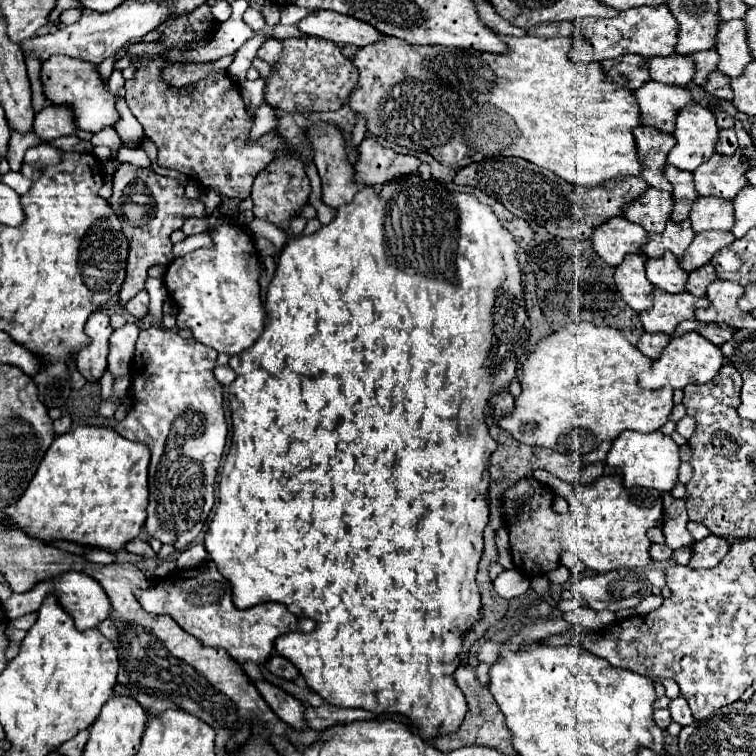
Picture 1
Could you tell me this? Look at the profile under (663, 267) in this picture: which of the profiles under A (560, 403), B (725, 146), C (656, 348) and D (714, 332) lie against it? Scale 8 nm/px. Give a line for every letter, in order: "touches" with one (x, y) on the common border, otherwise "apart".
A: apart
B: apart
C: apart
D: apart

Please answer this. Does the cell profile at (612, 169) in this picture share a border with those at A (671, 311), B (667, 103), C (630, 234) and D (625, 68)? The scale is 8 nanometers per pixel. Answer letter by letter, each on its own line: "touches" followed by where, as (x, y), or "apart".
A: apart
B: touches (639, 107)
C: apart
D: touches (615, 79)

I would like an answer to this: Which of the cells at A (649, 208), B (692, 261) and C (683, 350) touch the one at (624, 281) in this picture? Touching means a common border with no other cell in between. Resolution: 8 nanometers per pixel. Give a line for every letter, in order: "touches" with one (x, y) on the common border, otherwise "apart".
A: apart
B: apart
C: apart

